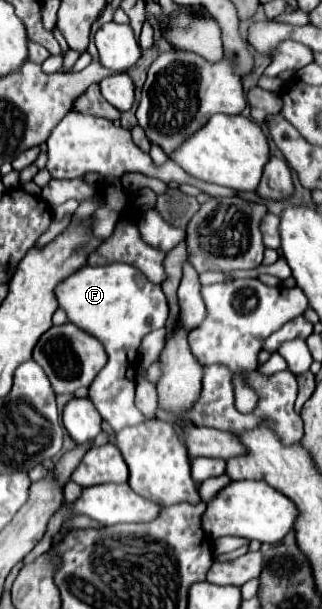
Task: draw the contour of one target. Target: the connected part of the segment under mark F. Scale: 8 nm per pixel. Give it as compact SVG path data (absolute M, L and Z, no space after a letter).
M112 262L96 268L82 266L56 288L56 298L60 308L68 314L68 320L96 336L108 352L108 364L98 372L88 390L88 398L94 402L100 416L114 432L150 420L136 408L136 366L142 338L148 332L162 328L168 318L168 304L162 288L148 282L134 266Z

